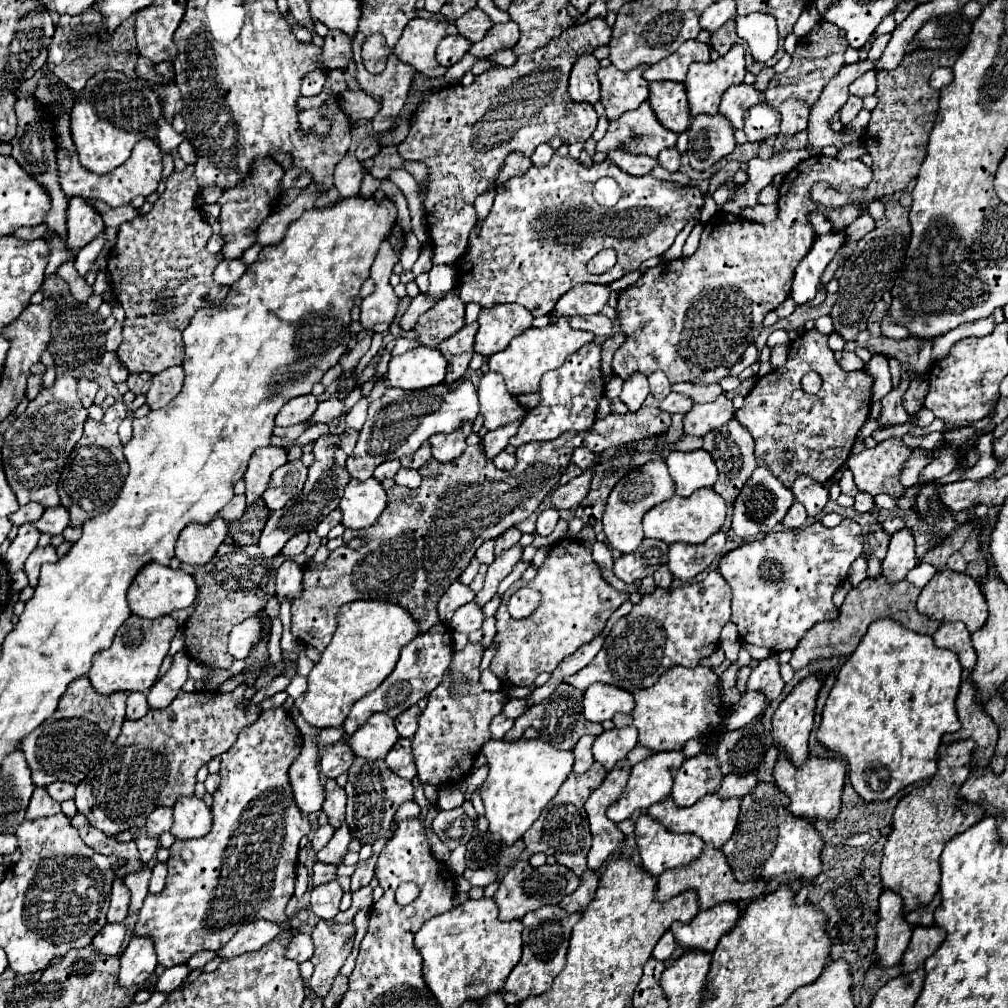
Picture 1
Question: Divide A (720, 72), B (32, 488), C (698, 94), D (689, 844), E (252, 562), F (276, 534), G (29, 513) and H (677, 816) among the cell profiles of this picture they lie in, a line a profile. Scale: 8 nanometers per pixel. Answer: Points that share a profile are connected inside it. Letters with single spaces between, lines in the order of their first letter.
A C
B
D
E
F
G
H

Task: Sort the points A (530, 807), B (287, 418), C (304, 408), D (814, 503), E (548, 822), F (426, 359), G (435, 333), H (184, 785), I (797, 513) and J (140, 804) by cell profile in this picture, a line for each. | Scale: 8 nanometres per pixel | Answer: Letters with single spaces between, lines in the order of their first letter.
A
B C
D
E
F
G
H J
I

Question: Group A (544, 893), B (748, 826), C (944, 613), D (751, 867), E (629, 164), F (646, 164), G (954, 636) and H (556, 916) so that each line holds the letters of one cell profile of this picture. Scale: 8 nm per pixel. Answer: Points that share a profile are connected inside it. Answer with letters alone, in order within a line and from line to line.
A
B D
C
E F
G
H

